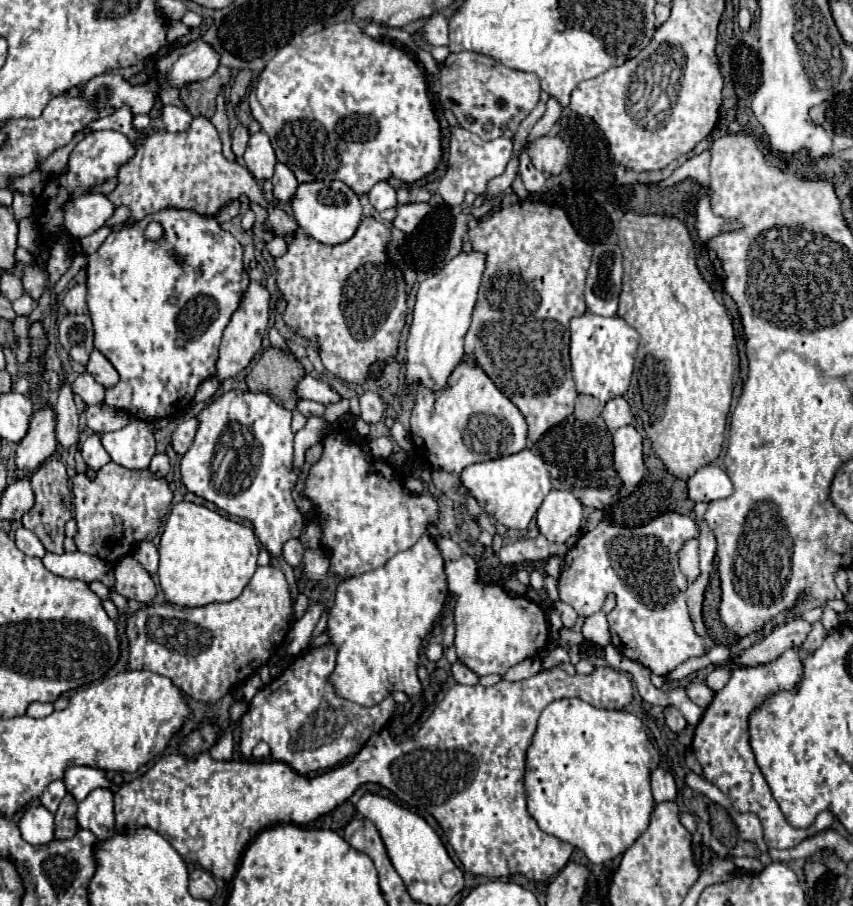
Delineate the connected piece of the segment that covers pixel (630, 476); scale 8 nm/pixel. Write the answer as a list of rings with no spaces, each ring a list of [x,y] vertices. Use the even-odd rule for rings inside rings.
[[[632,425],[620,427],[614,433],[614,469],[622,477],[621,494],[629,493],[632,485],[638,485],[646,473],[642,437]]]

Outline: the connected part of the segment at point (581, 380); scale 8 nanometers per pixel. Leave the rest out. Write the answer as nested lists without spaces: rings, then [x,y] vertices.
[[[584,313],[571,319],[570,360],[576,391],[582,395],[592,395],[600,403],[608,403],[608,399],[622,397],[630,385],[638,339],[640,335],[636,333],[636,329],[632,329],[618,315],[600,317],[594,313]]]

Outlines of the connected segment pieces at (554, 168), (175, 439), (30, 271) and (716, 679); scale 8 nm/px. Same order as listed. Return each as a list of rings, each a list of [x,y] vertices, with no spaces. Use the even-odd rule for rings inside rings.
[[[542,137],[534,145],[528,145],[528,155],[538,171],[542,171],[546,177],[560,175],[568,165],[568,147],[560,137]]]
[[[188,419],[188,421],[180,423],[178,429],[172,433],[172,447],[174,447],[174,451],[178,455],[184,455],[190,449],[194,433],[196,433],[196,427],[198,427],[198,421],[196,419]]]
[[[36,263],[34,267],[26,267],[24,273],[22,273],[22,285],[24,285],[24,291],[34,299],[38,301],[44,291],[46,291],[46,281],[44,281],[44,273],[40,269],[40,265]]]
[[[714,667],[714,669],[710,671],[708,687],[710,687],[712,691],[718,691],[718,689],[722,689],[722,687],[726,685],[728,679],[730,679],[730,671],[726,671],[724,667]]]

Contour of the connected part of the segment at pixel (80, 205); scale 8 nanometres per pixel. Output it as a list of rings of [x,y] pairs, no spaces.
[[[86,193],[68,199],[62,207],[64,229],[74,239],[82,239],[98,231],[104,221],[114,213],[114,205],[102,193]]]

